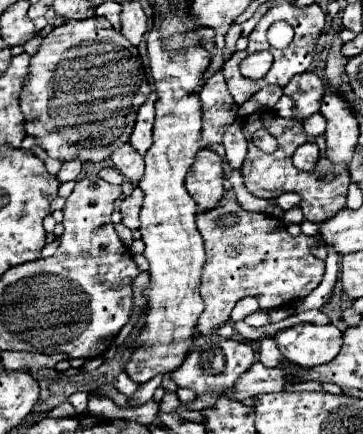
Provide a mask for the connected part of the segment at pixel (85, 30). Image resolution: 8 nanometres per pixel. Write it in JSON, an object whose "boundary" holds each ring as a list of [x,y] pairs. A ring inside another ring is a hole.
{"boundary":[[[105,17],[67,21],[43,39],[31,61],[31,71],[25,79],[21,97],[25,133],[35,137],[47,155],[61,163],[71,159],[81,159],[83,163],[103,163],[111,159],[115,147],[129,141],[131,127],[127,127],[123,135],[61,135],[53,117],[59,109],[71,109],[73,105],[91,103],[97,99],[135,95],[139,91],[149,93],[149,81],[137,47],[117,33]]]}

